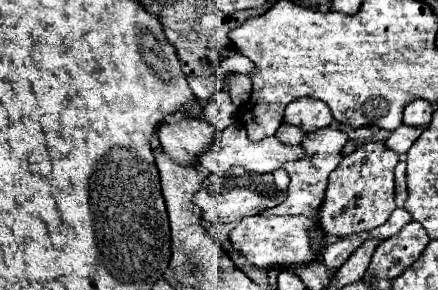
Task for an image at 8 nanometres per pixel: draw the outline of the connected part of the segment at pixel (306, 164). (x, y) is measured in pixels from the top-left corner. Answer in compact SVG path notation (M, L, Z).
M320 128L316 132L306 134L306 138L302 142L304 158L298 160L298 162L288 162L288 164L284 164L284 168L278 168L274 172L276 186L280 190L286 190L288 188L288 176L290 176L292 188L286 190L286 200L280 206L264 210L259 215L261 217L271 217L274 215L286 216L286 214L290 214L290 216L294 216L294 214L304 214L304 216L310 216L310 218L318 220L318 206L320 206L320 202L324 198L324 190L326 190L326 184L328 184L328 176L338 166L338 162L342 160L340 152L342 152L346 140L348 140L346 132L332 130L332 128Z

